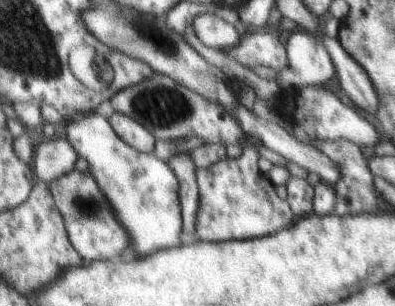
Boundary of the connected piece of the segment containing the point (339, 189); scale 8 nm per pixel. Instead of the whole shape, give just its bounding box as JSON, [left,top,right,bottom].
[303,137,378,218]

